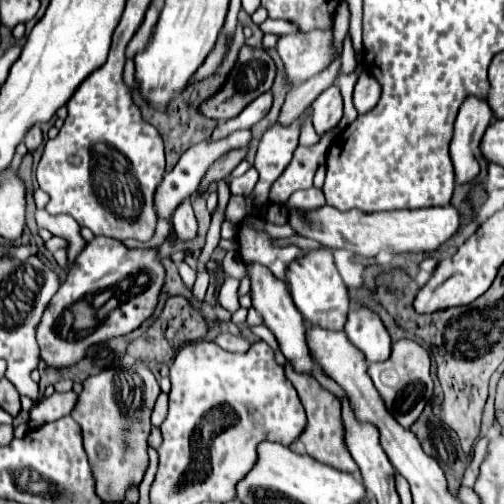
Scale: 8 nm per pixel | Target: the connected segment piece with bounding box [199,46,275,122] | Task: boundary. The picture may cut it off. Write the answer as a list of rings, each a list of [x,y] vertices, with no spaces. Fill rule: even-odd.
[[[243,46],[239,50],[239,58],[233,66],[233,70],[229,72],[225,84],[213,94],[209,96],[207,100],[203,100],[199,104],[199,112],[209,118],[209,120],[217,120],[217,122],[223,122],[223,120],[229,120],[229,118],[235,118],[243,112],[243,108],[253,102],[257,96],[261,96],[263,92],[267,92],[271,86],[273,86],[273,80],[275,80],[275,62],[271,60],[271,56],[263,50],[263,48],[253,48],[253,46]]]

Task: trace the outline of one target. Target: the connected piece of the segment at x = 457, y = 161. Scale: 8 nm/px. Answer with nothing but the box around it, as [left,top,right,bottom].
[449,96,493,186]

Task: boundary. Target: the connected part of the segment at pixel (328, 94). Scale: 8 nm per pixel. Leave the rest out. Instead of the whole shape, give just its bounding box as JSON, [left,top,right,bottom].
[313,86,343,134]

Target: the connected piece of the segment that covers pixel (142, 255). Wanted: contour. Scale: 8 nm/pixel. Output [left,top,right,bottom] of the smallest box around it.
[37,236,165,368]

